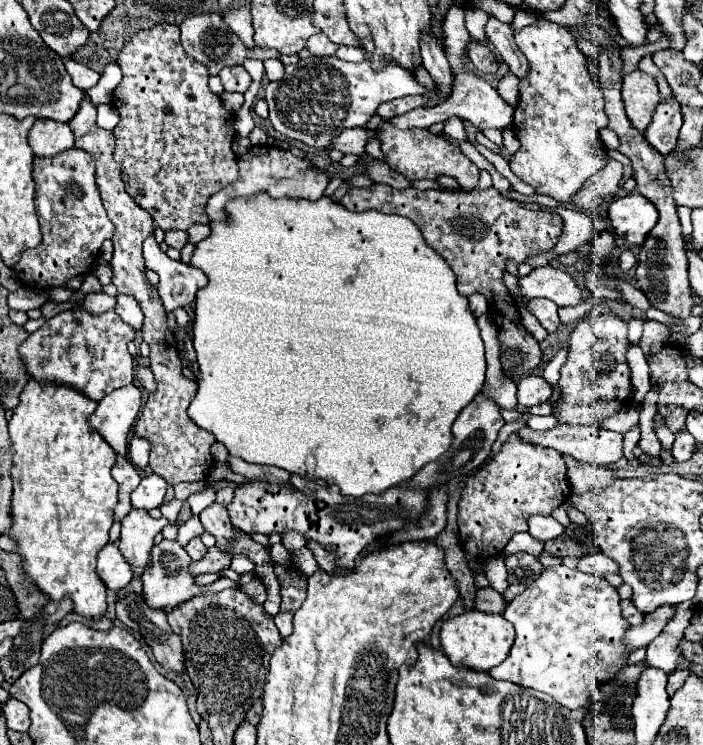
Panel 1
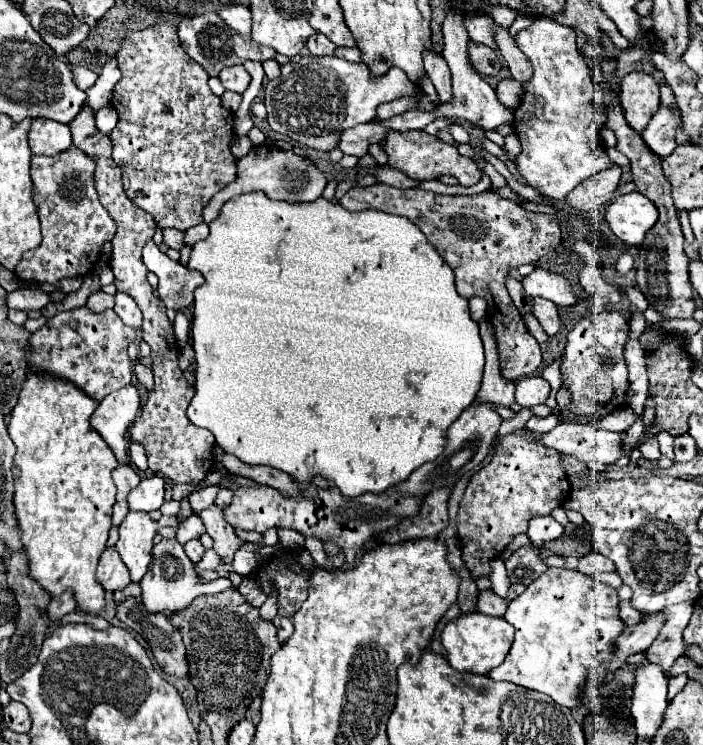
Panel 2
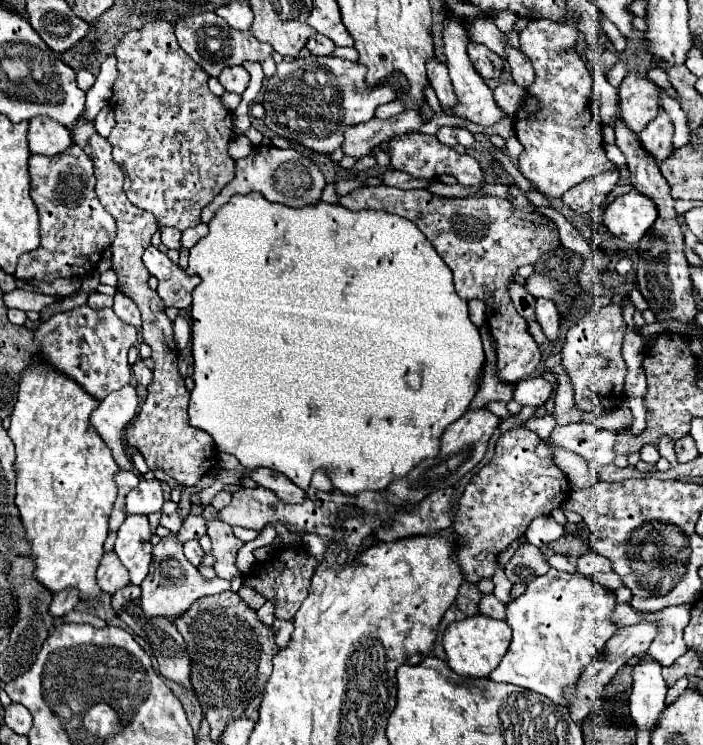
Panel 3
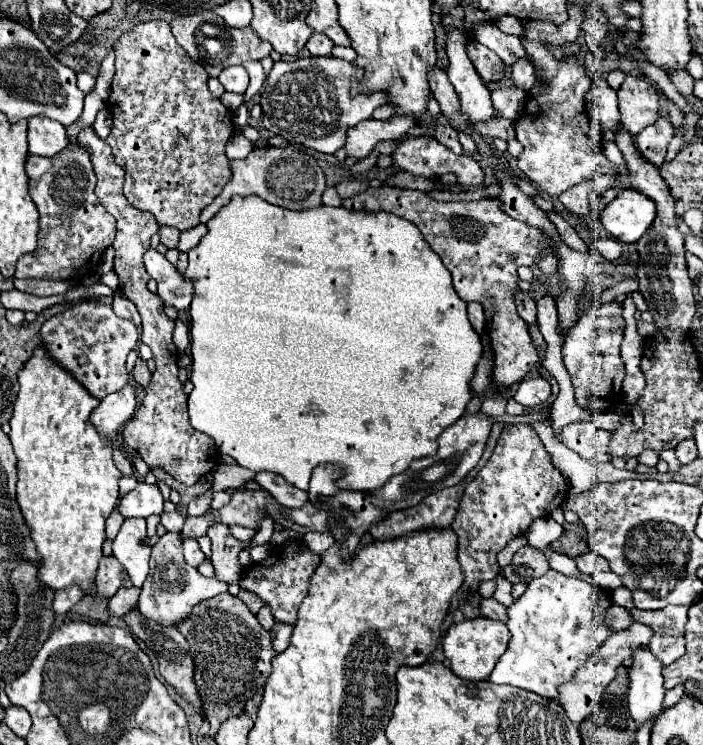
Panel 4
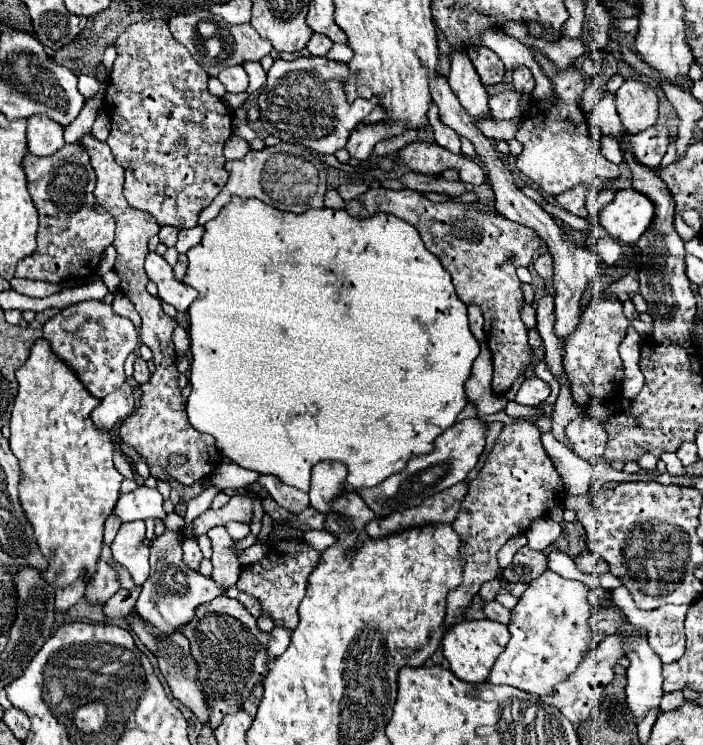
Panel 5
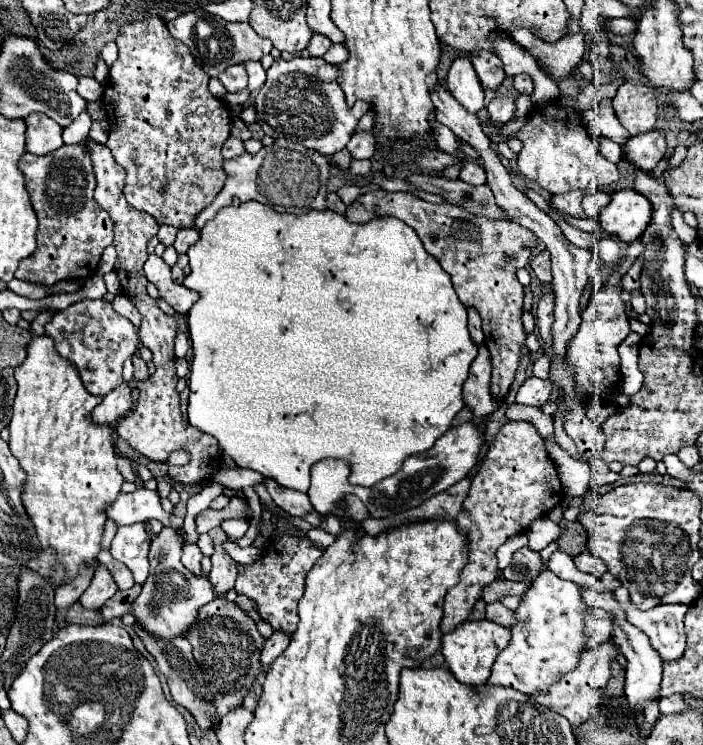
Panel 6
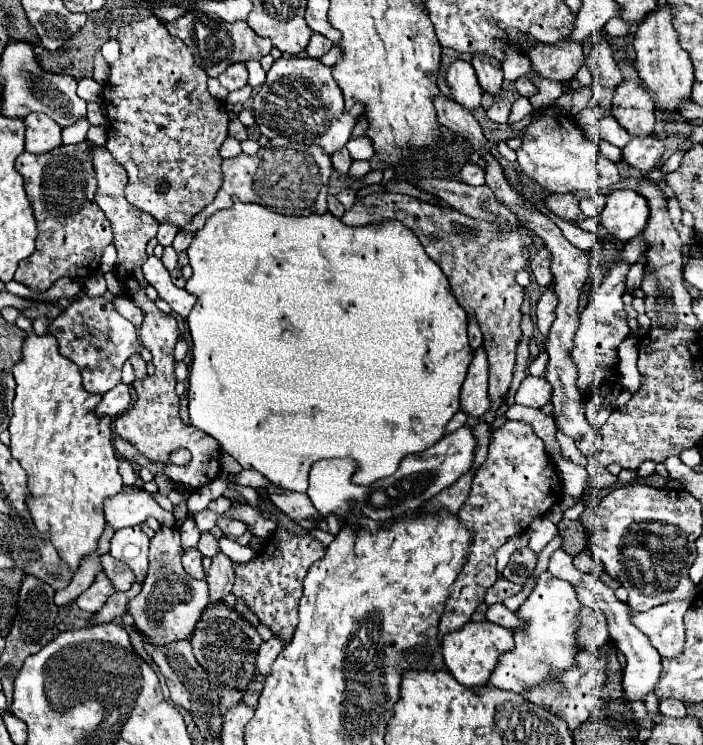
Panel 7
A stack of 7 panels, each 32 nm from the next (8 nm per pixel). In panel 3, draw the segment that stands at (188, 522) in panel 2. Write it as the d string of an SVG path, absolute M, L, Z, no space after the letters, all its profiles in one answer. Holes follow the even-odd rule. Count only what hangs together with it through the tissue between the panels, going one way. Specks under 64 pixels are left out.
M189 515L184 520L184 526L177 533L177 538L180 538L182 542L186 542L188 538L196 538L198 540L204 534L206 534L206 530L204 530L204 518L201 515Z

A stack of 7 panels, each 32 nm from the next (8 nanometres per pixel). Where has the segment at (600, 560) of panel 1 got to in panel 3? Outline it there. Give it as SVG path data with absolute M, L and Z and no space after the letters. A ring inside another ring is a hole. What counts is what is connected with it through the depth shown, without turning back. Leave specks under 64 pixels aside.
M586 552L584 556L580 556L576 566L578 566L580 574L590 576L590 578L594 578L600 572L610 572L612 570L610 568L610 560L604 558L604 556L600 556L600 554L596 554L596 552Z

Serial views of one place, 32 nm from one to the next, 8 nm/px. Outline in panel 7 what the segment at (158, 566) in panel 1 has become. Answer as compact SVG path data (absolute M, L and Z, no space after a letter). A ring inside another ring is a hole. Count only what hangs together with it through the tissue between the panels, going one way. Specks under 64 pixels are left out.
M160 528L152 540L150 540L150 568L146 574L146 580L142 584L142 592L134 596L128 602L128 614L134 618L134 628L140 632L144 638L150 640L154 646L166 646L176 640L190 640L198 620L202 618L204 608L208 606L208 584L204 580L192 580L182 568L182 546L180 546L180 534L176 528Z

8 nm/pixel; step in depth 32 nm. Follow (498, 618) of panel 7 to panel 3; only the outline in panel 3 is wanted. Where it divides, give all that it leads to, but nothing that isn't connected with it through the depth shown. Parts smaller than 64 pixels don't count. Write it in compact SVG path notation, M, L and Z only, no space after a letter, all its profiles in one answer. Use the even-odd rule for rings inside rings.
M494 594L482 596L480 600L480 614L496 618L496 620L506 620L506 604L502 604L498 598L494 598Z

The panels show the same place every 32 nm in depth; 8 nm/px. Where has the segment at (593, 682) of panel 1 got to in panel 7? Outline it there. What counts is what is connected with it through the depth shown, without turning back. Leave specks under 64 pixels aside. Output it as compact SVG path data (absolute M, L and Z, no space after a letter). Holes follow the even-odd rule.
M548 572L540 574L534 592L518 610L518 616L526 620L528 626L514 632L516 646L512 652L500 656L500 664L492 672L490 684L498 690L522 694L528 686L542 684L544 678L548 678L550 668L570 668L580 648L576 642L576 614L580 608L582 604L576 600L576 592L570 584L564 584L564 580L548 576Z

